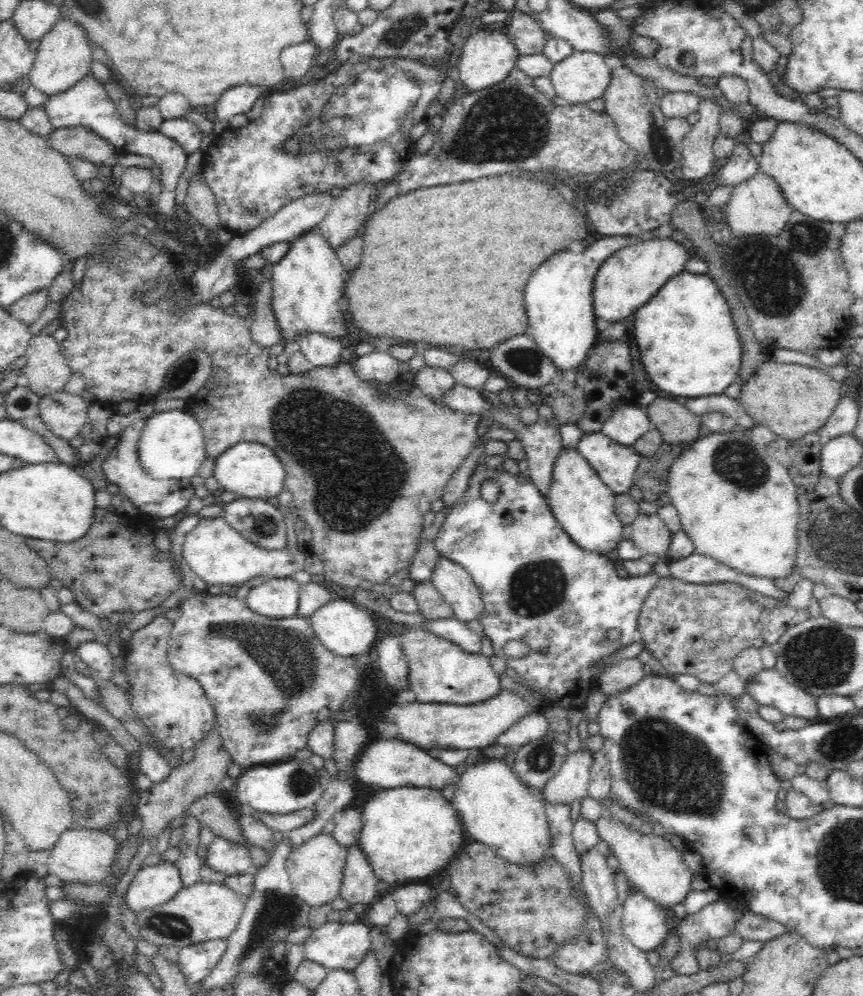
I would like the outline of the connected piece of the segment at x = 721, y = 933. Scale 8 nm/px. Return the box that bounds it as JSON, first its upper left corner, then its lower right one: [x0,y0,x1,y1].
[670,897,740,975]

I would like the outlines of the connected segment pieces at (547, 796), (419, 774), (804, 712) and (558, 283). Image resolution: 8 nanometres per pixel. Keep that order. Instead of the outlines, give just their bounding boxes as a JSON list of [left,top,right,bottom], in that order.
[[542,748,592,804],[354,739,456,791],[744,668,818,720],[524,236,642,370]]

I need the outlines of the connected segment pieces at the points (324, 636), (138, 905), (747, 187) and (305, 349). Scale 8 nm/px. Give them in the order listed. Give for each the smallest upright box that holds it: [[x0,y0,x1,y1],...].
[[308,597,376,657],[124,864,182,914],[725,172,792,236],[292,332,342,366]]

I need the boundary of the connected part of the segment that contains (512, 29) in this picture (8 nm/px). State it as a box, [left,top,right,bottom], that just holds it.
[506,10,547,55]

